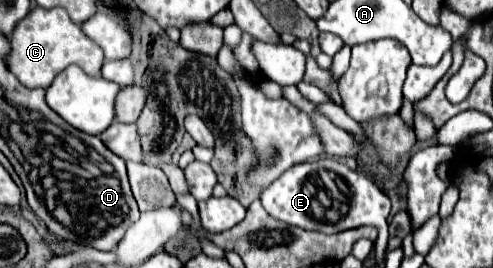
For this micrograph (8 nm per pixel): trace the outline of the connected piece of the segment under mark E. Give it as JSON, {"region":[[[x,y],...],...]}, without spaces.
{"region":[[[330,158],[292,166],[260,194],[260,202],[272,218],[304,230],[336,234],[350,228],[374,226],[380,234],[388,232],[388,196],[362,172],[352,170]]]}

